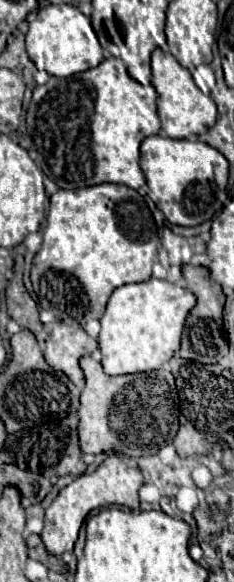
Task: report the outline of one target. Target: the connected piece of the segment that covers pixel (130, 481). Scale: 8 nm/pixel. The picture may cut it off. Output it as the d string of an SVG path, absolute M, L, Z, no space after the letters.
M117 454L107 456L95 472L91 474L83 474L79 478L75 478L69 486L65 486L57 498L51 502L51 506L45 510L45 528L41 532L41 540L45 544L45 548L53 554L53 556L61 556L63 552L73 552L73 544L77 540L79 528L85 522L85 516L99 506L111 506L111 504L119 504L119 506L127 506L131 510L139 510L139 488L143 486L143 474L141 470L135 466L127 466L125 460Z

